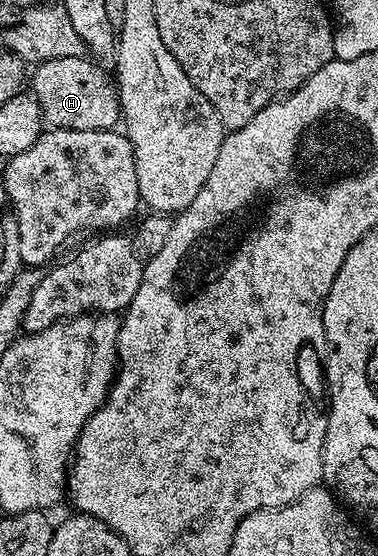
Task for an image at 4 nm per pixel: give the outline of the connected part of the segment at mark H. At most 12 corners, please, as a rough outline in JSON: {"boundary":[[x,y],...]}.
{"boundary":[[92,59],[31,72],[49,128],[103,130],[122,119],[117,85]]}

